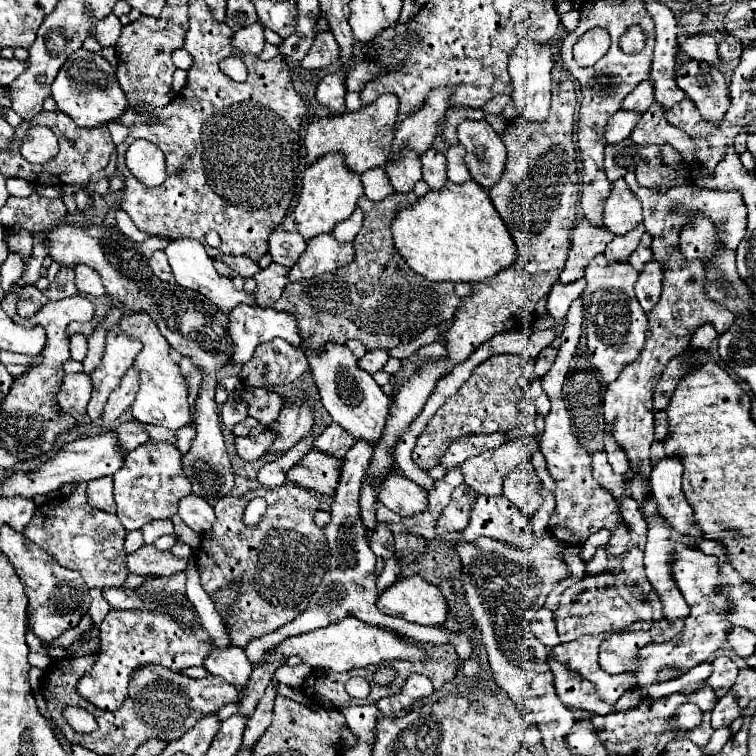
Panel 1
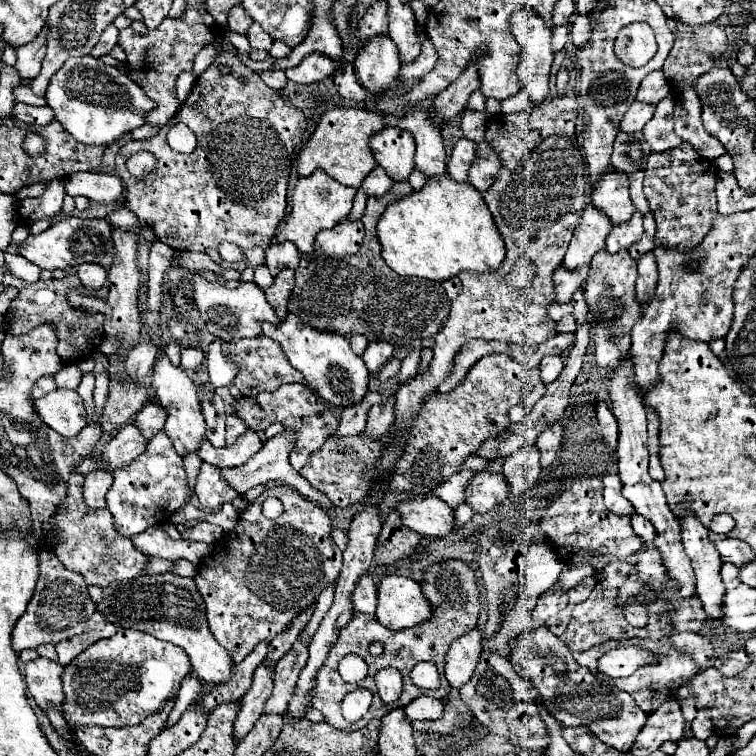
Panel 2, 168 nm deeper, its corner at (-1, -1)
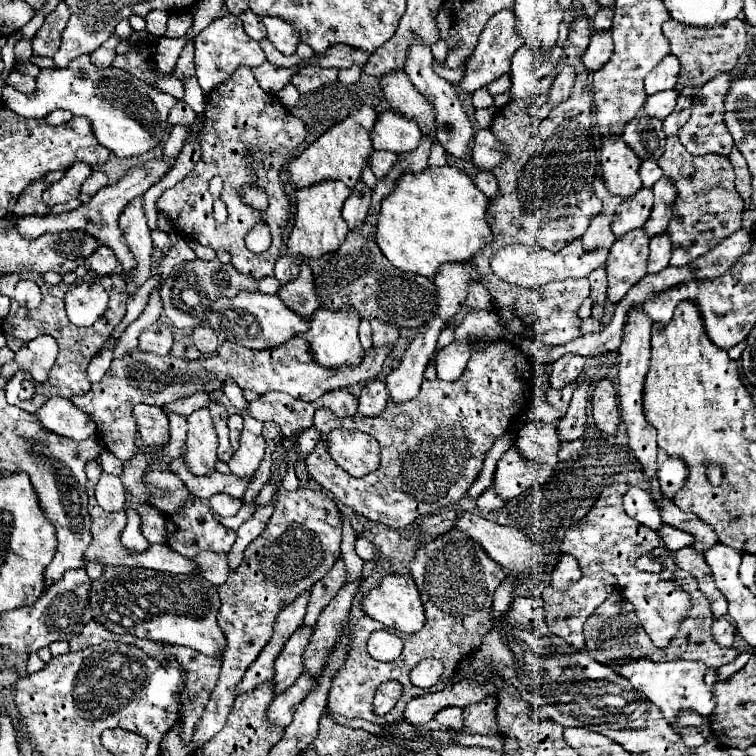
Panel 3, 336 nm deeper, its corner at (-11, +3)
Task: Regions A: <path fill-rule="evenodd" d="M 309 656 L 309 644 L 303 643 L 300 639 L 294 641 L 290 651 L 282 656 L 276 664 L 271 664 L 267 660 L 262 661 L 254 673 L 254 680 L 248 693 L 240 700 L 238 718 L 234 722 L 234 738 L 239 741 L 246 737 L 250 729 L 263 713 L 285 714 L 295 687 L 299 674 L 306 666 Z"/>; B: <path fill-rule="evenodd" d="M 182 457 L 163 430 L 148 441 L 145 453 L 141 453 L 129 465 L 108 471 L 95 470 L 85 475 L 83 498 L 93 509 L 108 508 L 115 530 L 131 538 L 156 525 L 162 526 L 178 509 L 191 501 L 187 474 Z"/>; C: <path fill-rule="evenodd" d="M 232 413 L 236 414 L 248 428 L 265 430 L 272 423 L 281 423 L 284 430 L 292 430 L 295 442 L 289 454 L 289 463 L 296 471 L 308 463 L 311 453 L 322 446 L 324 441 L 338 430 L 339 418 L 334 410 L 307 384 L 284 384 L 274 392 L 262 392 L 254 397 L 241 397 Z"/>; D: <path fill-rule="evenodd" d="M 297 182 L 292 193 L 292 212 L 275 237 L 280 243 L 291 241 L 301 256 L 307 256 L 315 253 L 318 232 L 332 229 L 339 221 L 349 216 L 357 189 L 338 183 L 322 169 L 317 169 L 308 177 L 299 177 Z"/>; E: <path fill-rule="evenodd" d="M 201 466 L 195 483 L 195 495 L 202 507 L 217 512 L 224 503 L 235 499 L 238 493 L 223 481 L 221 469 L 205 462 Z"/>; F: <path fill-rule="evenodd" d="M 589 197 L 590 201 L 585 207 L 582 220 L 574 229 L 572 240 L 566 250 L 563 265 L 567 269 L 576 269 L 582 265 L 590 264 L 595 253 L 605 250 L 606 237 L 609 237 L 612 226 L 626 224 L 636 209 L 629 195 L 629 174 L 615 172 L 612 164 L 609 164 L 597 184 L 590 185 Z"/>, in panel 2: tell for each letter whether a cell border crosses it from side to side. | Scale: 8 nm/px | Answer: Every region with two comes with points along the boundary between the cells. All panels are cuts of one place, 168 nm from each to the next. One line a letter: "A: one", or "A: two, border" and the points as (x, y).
A: two, border (275, 664), (272, 689), (262, 709), (263, 712)
B: two, border (111, 472), (112, 482), (104, 497), (105, 507)
C: one
D: one
E: one
F: two, border (590, 200), (602, 211), (613, 224)

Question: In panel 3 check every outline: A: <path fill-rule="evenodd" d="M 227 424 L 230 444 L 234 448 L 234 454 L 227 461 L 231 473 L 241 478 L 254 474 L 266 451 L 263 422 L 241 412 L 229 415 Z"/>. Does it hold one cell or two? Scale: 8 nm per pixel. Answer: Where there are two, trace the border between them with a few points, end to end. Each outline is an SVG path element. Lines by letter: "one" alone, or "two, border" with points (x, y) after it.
A: two, border (241, 413), (243, 424), (235, 450)

